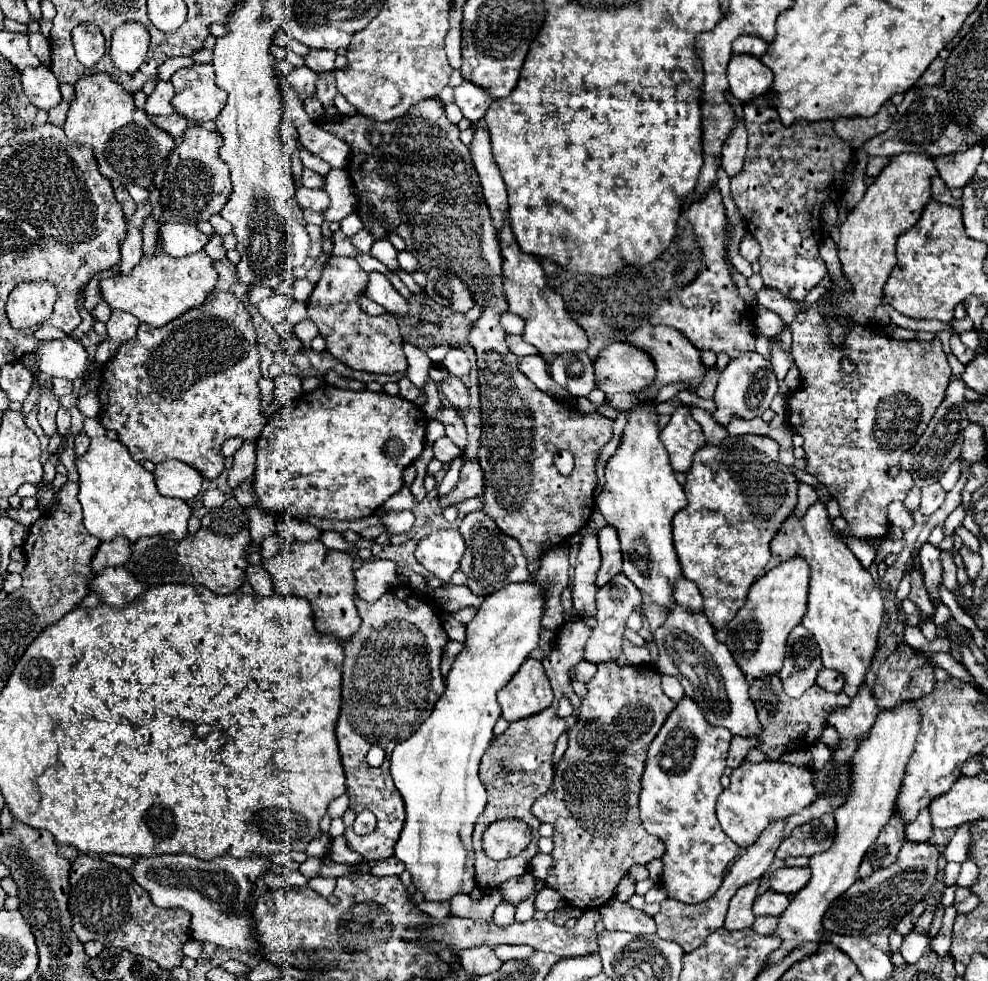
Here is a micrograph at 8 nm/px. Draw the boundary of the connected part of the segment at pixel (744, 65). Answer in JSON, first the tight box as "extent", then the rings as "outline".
{"extent":[727,54,773,102],"outline":[[[735,54],[727,68],[727,80],[731,94],[741,102],[749,102],[773,86],[773,72],[755,56]]]}

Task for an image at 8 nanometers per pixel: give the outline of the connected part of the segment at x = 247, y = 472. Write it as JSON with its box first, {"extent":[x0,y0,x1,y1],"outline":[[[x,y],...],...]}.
{"extent":[227,440,255,488],"outline":[[[245,440],[241,448],[233,454],[233,466],[229,470],[227,484],[231,488],[237,488],[241,482],[249,480],[255,470],[255,442]]]}

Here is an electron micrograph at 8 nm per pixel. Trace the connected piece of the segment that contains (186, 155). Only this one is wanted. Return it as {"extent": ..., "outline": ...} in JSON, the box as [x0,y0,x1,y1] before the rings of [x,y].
{"extent":[159,124,231,224],"outline":[[[197,124],[187,128],[187,132],[183,134],[183,142],[169,156],[169,166],[165,170],[165,182],[161,192],[161,204],[165,210],[159,222],[199,224],[221,212],[231,194],[229,168],[217,156],[217,148],[221,142],[223,138],[213,130],[207,130]]]}

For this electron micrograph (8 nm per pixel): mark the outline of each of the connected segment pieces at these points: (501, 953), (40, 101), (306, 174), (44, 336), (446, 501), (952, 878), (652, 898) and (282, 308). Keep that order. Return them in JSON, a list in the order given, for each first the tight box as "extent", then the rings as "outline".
[{"extent":[494,944,535,962],"outline":[[[501,944],[494,948],[496,956],[503,962],[511,959],[527,959],[535,950],[529,945]]]},{"extent":[21,66,61,110],"outline":[[[47,66],[25,68],[21,72],[21,84],[23,84],[23,90],[25,90],[29,102],[37,108],[49,110],[61,102],[59,82]]]},{"extent":[303,170,325,188],"outline":[[[303,170],[303,186],[305,188],[323,188],[325,186],[325,176],[313,172],[313,170]]]},{"extent":[37,326,67,340],"outline":[[[41,326],[39,330],[37,330],[37,338],[39,340],[61,340],[61,338],[65,338],[67,334],[63,334],[61,330],[57,330],[57,328],[53,328],[53,326]]]},{"extent":[439,460,483,508],"outline":[[[467,460],[461,468],[461,476],[455,490],[439,500],[441,508],[445,508],[473,496],[483,496],[483,468],[479,468],[479,460]]]},{"extent":[945,862,961,886],"outline":[[[949,862],[949,864],[945,866],[945,886],[951,886],[951,884],[957,882],[957,878],[959,878],[959,868],[961,868],[959,862]]]},{"extent":[645,884,667,902],"outline":[[[655,884],[647,894],[645,894],[645,900],[647,902],[663,902],[667,896],[667,890],[663,888],[663,884]]]},{"extent":[259,294,291,324],"outline":[[[273,294],[269,298],[265,298],[261,304],[259,304],[259,314],[269,322],[269,324],[279,324],[283,322],[285,318],[285,312],[291,304],[291,296],[281,296],[281,294]]]}]

